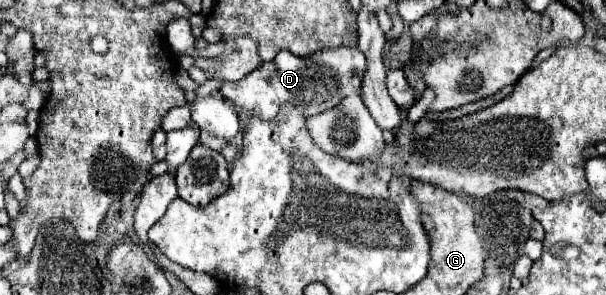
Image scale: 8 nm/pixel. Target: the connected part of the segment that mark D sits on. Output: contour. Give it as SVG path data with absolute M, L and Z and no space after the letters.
M356 46L324 48L304 58L282 50L272 62L264 62L254 72L250 72L244 80L228 82L220 90L224 98L234 102L236 108L246 112L256 110L262 120L272 120L278 114L280 106L284 104L298 106L302 108L304 116L312 116L338 106L344 96L350 96L350 94L362 96L360 84L362 84L364 72L366 72L366 56Z

